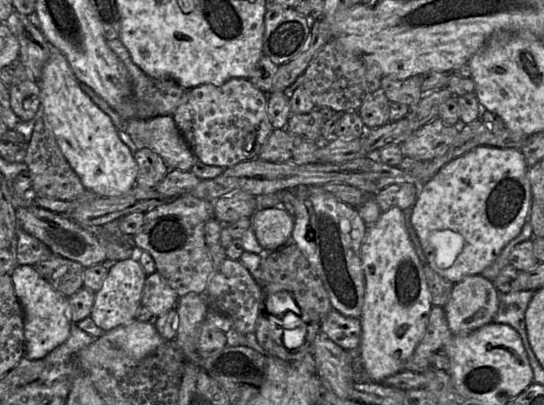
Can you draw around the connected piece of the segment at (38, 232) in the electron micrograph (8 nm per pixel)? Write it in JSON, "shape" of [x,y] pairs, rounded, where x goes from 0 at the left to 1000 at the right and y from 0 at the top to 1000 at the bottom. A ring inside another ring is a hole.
{"shape":[[[59,506],[33,511],[29,536],[42,570],[81,600],[99,630],[138,644],[154,662],[195,644],[195,617],[184,600],[178,575],[151,563],[125,531],[110,531]]]}

